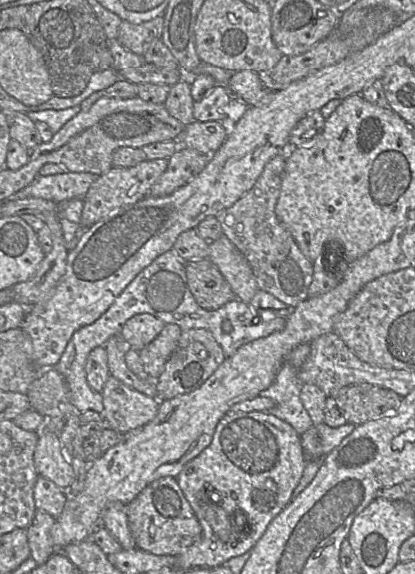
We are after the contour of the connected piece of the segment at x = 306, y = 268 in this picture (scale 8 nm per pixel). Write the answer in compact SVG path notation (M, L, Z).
M286 154L273 157L265 165L255 185L231 207L215 217L219 220L224 235L249 262L259 289L288 306L296 307L309 297L309 286L313 280L313 262L303 255L292 234L275 212L286 160Z

